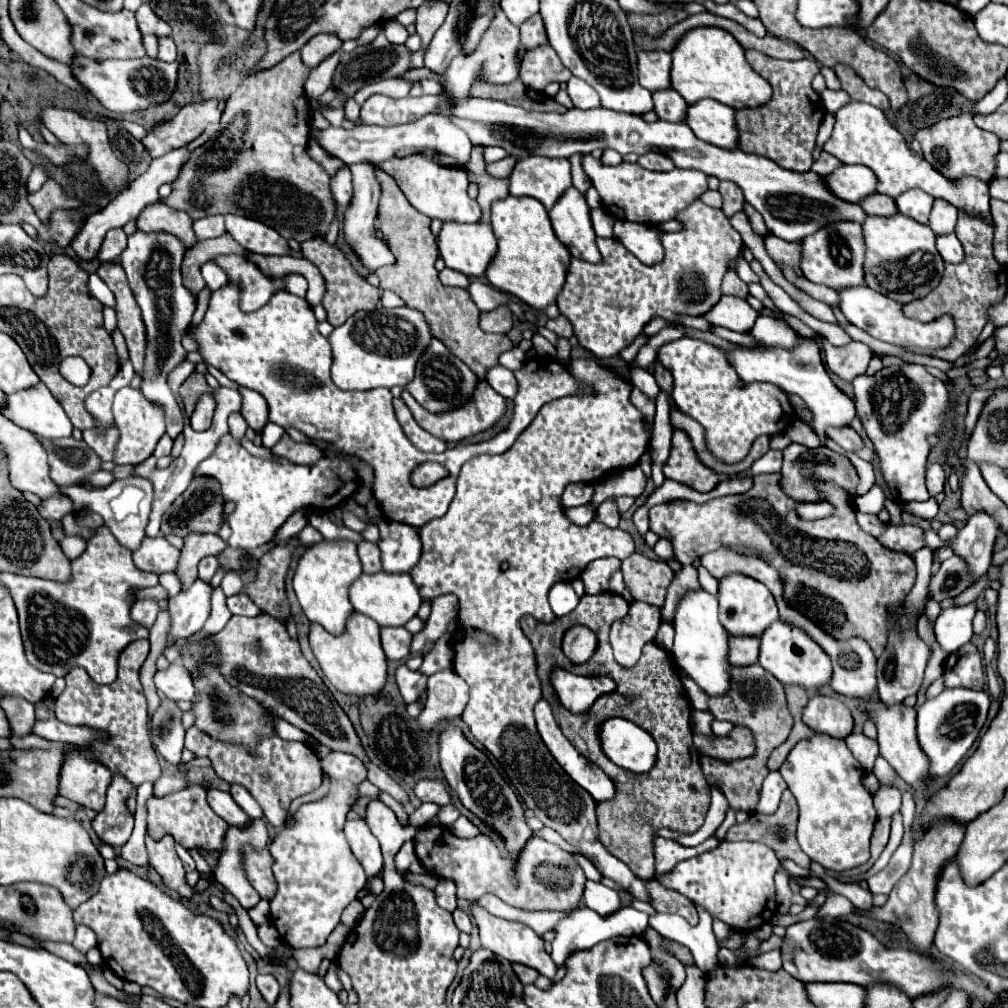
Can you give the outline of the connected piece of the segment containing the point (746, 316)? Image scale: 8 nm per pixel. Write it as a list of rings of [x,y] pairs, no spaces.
[[[723,295],[707,313],[701,317],[709,321],[711,325],[721,325],[731,331],[745,333],[751,329],[751,321],[755,321],[759,313],[741,297],[735,295]]]

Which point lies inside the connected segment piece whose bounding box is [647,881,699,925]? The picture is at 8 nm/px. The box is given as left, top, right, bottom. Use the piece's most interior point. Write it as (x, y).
(664, 900)

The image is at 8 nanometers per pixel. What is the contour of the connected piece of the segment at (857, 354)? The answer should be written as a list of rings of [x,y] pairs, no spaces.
[[[827,341],[821,343],[823,355],[825,355],[825,365],[829,371],[837,373],[845,381],[853,381],[853,377],[861,375],[867,371],[867,365],[873,357],[873,351],[869,345],[863,341],[851,341],[843,347],[835,347]]]

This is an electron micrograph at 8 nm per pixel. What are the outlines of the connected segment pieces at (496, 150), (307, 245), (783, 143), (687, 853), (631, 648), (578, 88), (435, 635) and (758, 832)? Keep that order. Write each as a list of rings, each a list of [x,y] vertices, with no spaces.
[[[488,146],[484,148],[483,158],[487,164],[498,161],[507,156],[509,156],[509,153],[507,153],[502,147]]]
[[[315,237],[315,241],[305,241],[301,243],[301,247],[303,247],[305,259],[313,261],[327,281],[327,293],[323,297],[323,307],[327,309],[327,321],[333,327],[339,327],[343,321],[347,321],[347,317],[351,317],[359,309],[375,309],[379,301],[379,289],[369,285],[361,275],[357,275],[351,263],[345,259],[345,255],[339,249],[335,249],[333,245],[325,245],[321,237]]]
[[[745,51],[749,65],[771,83],[773,99],[755,109],[737,111],[739,125],[739,149],[745,153],[763,155],[777,165],[791,171],[807,171],[813,165],[813,149],[819,125],[823,121],[825,109],[821,97],[813,91],[811,81],[819,73],[819,63],[813,59],[801,61],[779,61],[771,59],[759,51]]]
[[[711,835],[707,841],[703,841],[701,845],[697,847],[683,847],[679,845],[677,841],[673,839],[663,839],[659,837],[655,841],[655,867],[657,871],[655,873],[667,873],[667,869],[671,869],[671,865],[675,865],[675,861],[683,861],[683,859],[691,859],[695,855],[701,855],[705,851],[711,851],[719,845],[721,841],[717,839],[717,835]]]
[[[633,601],[629,615],[611,625],[611,645],[615,651],[615,661],[623,667],[635,666],[643,645],[655,639],[659,625],[659,607]]]
[[[571,77],[567,83],[567,93],[577,109],[593,109],[599,107],[599,95],[579,77]]]
[[[445,593],[445,595],[435,597],[427,625],[423,627],[423,631],[415,633],[415,637],[413,637],[411,655],[413,655],[413,653],[421,653],[421,649],[423,649],[427,643],[437,641],[437,639],[445,633],[447,623],[449,623],[455,615],[457,615],[457,597],[455,597],[453,593]]]
[[[789,789],[783,791],[781,805],[773,815],[749,815],[749,821],[735,823],[725,839],[727,841],[763,841],[777,851],[777,857],[795,861],[799,867],[809,869],[811,859],[799,849],[795,839],[797,801]]]

